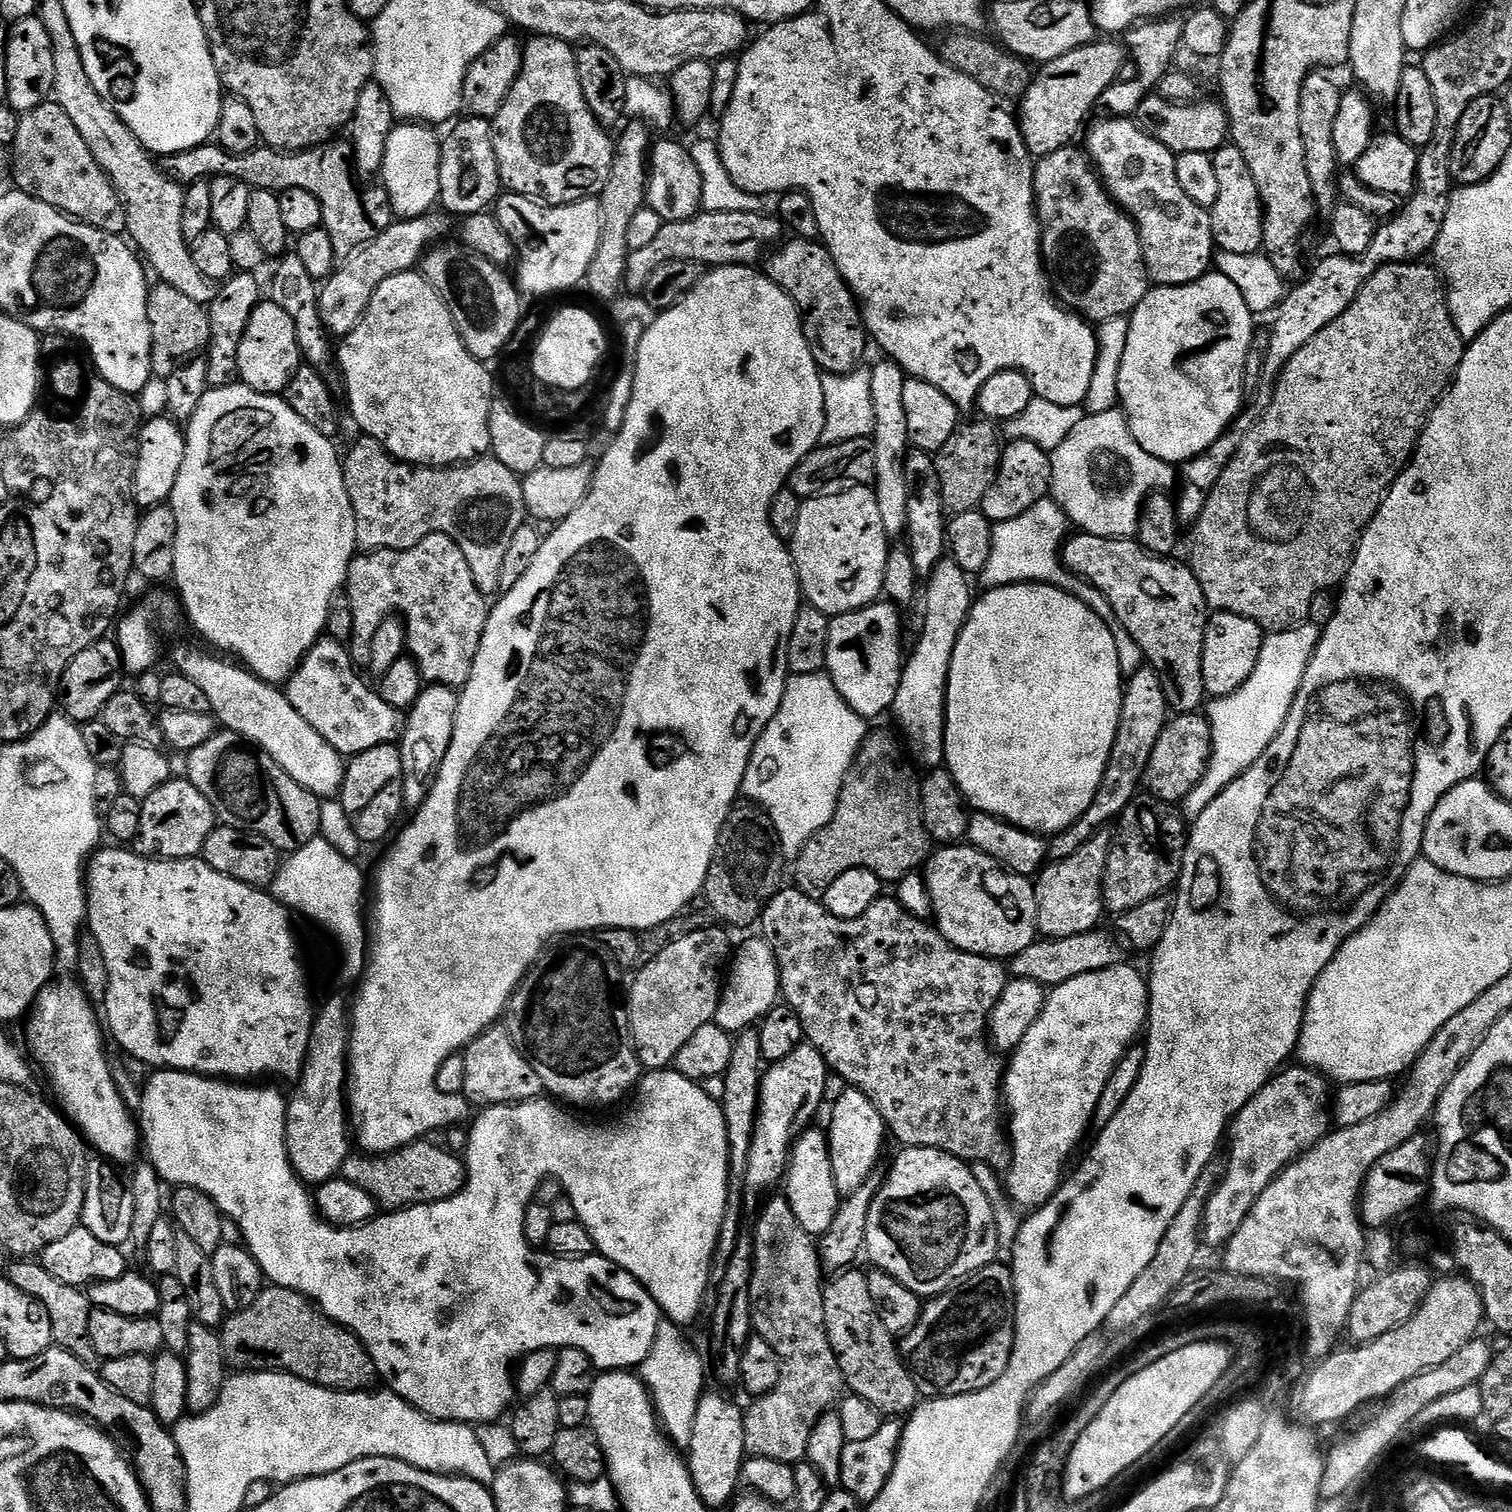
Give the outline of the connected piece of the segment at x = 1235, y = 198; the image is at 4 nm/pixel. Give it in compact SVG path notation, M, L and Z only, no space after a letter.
M1225 146L1214 153L1212 162L1219 185L1218 200L1210 209L1215 247L1232 254L1259 253L1264 247L1264 203L1250 174L1250 166L1246 166L1246 158L1242 158L1236 147Z

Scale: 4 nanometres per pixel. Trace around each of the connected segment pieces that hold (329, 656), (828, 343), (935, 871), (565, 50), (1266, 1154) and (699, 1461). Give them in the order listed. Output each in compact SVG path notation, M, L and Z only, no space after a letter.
M321 638L286 681L286 695L294 710L344 758L383 744L396 744L404 734L405 713L391 708L379 691L372 689L371 692L356 672L359 672L357 665L352 663L352 653L345 645L331 638Z
M799 238L789 241L789 244L781 243L767 257L766 275L795 300L804 322L804 337L821 373L845 376L848 372L857 371L859 364L856 363L863 358L868 344L870 348L870 337L856 297L823 243Z
M971 846L937 847L923 865L922 875L932 903L931 915L936 916L934 927L953 948L1004 962L1036 943L1036 890L1029 877L1007 872L998 862Z
M532 36L529 44L523 45L524 61L522 70L498 114L494 117L494 154L500 163L500 183L509 193L517 196L530 196L534 200L557 204L577 204L579 200L590 200L599 197L600 191L606 186L612 169L612 154L614 151L613 137L598 123L594 114L590 114L590 106L586 106L586 98L582 94L582 82L578 76L577 49L567 40L559 40L553 36Z
M1303 1066L1285 1067L1272 1077L1272 1081L1246 1106L1238 1115L1234 1117L1226 1133L1226 1148L1228 1144L1228 1169L1224 1172L1224 1177L1213 1187L1212 1195L1208 1198L1208 1205L1204 1211L1204 1226L1202 1229L1202 1240L1205 1245L1220 1244L1227 1245L1229 1238L1234 1235L1242 1226L1246 1214L1262 1198L1266 1186L1270 1186L1272 1180L1276 1180L1289 1168L1295 1160L1304 1152L1309 1152L1313 1146L1328 1135L1334 1124L1332 1114L1332 1102L1334 1099L1333 1089L1329 1081L1318 1072Z
M712 1390L705 1391L698 1402L698 1414L694 1416L694 1434L686 1446L686 1459L696 1480L696 1489L710 1510L724 1508L737 1499L736 1487L741 1487L746 1463L744 1413L745 1409L739 1408L730 1397Z

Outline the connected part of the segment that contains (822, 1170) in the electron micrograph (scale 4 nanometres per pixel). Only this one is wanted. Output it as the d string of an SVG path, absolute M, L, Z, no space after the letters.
M816 1126L809 1127L808 1131L802 1133L800 1139L792 1145L787 1184L786 1199L788 1205L794 1210L794 1218L802 1222L802 1230L806 1230L814 1238L824 1236L826 1230L830 1230L830 1226L834 1223L834 1216L838 1214L842 1197L834 1182L828 1137L821 1129L819 1132Z

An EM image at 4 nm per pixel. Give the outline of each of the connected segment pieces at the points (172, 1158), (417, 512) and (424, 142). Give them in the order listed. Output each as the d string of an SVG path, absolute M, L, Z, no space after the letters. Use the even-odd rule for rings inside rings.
M156 1070L151 1075L148 1085L142 1088L138 1096L138 1127L143 1151L148 1151L147 1159L156 1167L160 1179L172 1186L202 1190L202 1194L206 1194L218 1206L221 1216L231 1223L233 1220L240 1227L239 1239L258 1262L269 1285L300 1292L329 1320L354 1333L370 1354L379 1379L385 1380L388 1383L385 1385L397 1396L401 1396L407 1404L414 1405L419 1412L425 1412L433 1420L454 1420L457 1424L473 1426L499 1421L503 1417L500 1415L513 1407L514 1362L543 1348L586 1350L596 1369L605 1372L639 1369L641 1362L650 1354L650 1346L654 1346L656 1331L662 1323L660 1308L668 1315L665 1317L671 1323L681 1326L688 1326L700 1312L700 1303L708 1292L708 1279L712 1276L712 1264L714 1265L716 1260L716 1243L728 1209L728 1180L731 1181L733 1175L728 1157L726 1118L721 1101L710 1098L703 1086L680 1072L649 1071L635 1089L636 1101L633 1102L632 1109L617 1124L579 1124L568 1113L571 1111L567 1107L548 1098L483 1109L470 1124L466 1179L461 1192L437 1204L419 1204L402 1212L377 1215L358 1228L337 1228L336 1225L329 1224L316 1211L313 1193L292 1168L287 1150L288 1102L285 1093L280 1093L276 1088L256 1088L260 1086L253 1086L248 1082L229 1082L211 1076L200 1076L197 1072ZM548 1177L557 1179L564 1187L566 1195L574 1202L576 1218L586 1226L586 1230L590 1230L590 1238L594 1238L596 1252L599 1254L581 1260L563 1260L537 1250L524 1238L524 1215L528 1205L533 1203L533 1196L539 1184Z
M363 434L357 437L342 460L346 490L354 510L357 549L405 552L418 546L425 536L448 536L465 554L473 582L481 594L495 597L500 592L506 549L515 532L526 523L521 477L494 458L451 468L403 464L389 456L374 438Z
M402 122L395 125L387 138L386 154L380 173L382 187L387 190L393 215L397 219L413 220L431 211L439 201L438 170L441 168L440 140L429 125Z

